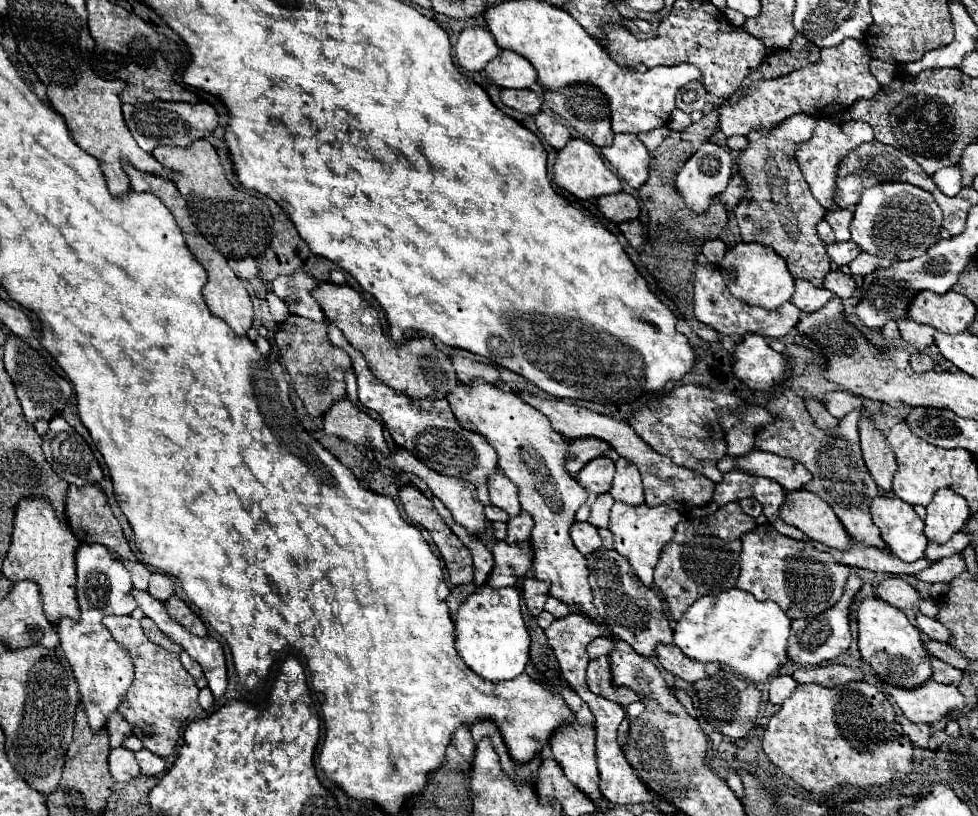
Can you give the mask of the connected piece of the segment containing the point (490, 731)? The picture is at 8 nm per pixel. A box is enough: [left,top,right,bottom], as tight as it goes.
[470,725,500,743]

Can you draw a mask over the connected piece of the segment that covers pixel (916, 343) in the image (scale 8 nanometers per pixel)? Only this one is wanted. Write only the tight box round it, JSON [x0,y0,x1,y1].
[898,317,934,351]

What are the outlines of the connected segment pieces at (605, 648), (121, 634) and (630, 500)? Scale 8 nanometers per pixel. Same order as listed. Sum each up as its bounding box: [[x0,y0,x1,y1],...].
[[586,637,616,661],[102,617,202,757],[608,457,644,507]]

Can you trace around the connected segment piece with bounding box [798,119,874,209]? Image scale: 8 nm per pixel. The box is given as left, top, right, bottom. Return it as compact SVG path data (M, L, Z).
M820 119L816 125L816 133L812 135L812 139L808 139L804 145L800 145L798 149L798 157L800 157L800 169L804 173L806 183L810 185L812 195L816 197L816 201L826 207L826 209L836 209L836 179L838 179L838 167L840 161L852 153L858 145L862 145L864 141L874 141L874 131L868 123L862 121L846 121L846 123L832 123L828 119Z

